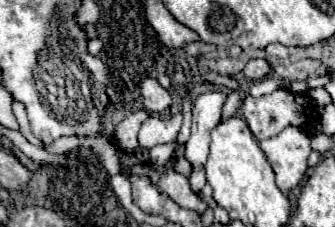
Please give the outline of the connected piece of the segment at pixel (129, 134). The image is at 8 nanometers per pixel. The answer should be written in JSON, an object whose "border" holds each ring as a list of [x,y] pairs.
{"border":[[[142,109],[142,111],[134,111],[132,115],[128,115],[124,121],[120,121],[116,125],[116,129],[112,131],[112,141],[114,145],[120,145],[120,147],[138,147],[138,129],[140,125],[148,119],[150,115]]]}

